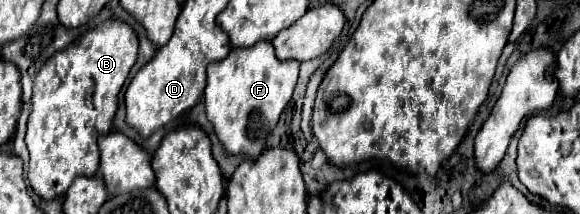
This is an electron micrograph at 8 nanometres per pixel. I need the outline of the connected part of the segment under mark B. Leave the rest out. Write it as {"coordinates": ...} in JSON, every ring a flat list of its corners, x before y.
{"coordinates":[[117,18,105,20,75,40,71,48,51,56,33,82,31,116,25,144,29,148,29,182,45,198,67,192,75,176,95,176,99,168,97,136,107,134,117,112,117,96,137,60,139,38,135,30]]}

